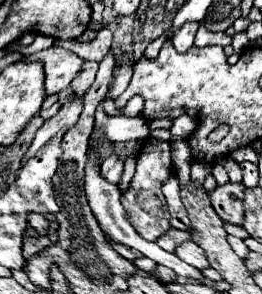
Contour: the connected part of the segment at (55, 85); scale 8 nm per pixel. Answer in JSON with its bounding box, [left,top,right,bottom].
[24,46,84,94]

